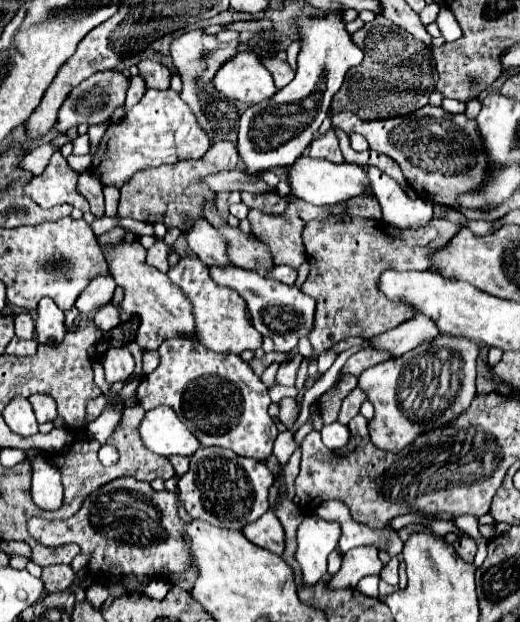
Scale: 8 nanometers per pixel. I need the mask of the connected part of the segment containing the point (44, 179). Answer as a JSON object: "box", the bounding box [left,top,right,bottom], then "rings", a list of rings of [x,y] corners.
{"box":[27,151,89,211],"rings":[[[61,151],[53,153],[45,171],[31,179],[27,185],[27,195],[33,197],[43,209],[69,203],[81,211],[89,211],[89,203],[81,193],[77,193],[79,173],[73,171]]]}

